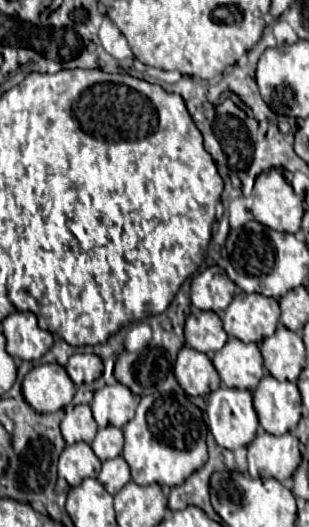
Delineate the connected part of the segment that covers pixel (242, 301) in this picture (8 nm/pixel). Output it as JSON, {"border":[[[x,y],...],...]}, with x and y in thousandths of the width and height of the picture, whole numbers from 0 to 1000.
{"border":[[[773,556],[722,594],[735,636],[786,651],[838,651],[890,632],[903,609],[903,579],[877,564],[838,556]]]}

